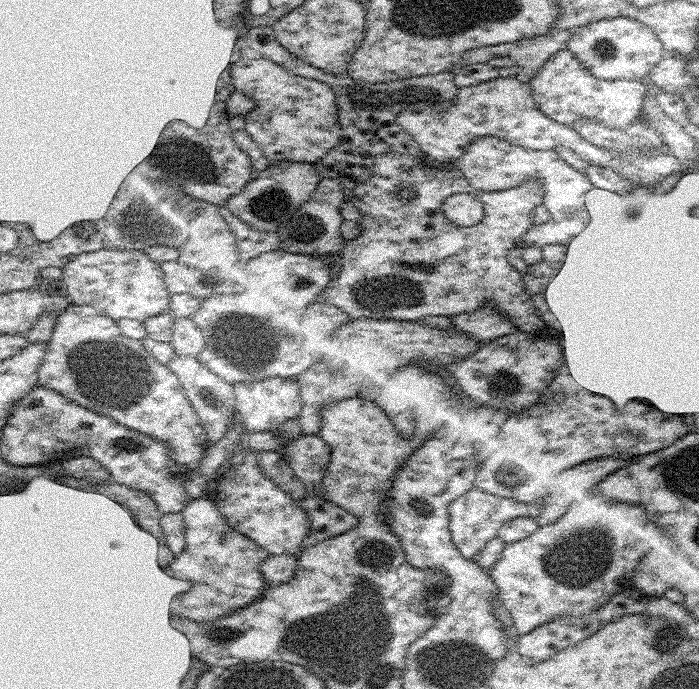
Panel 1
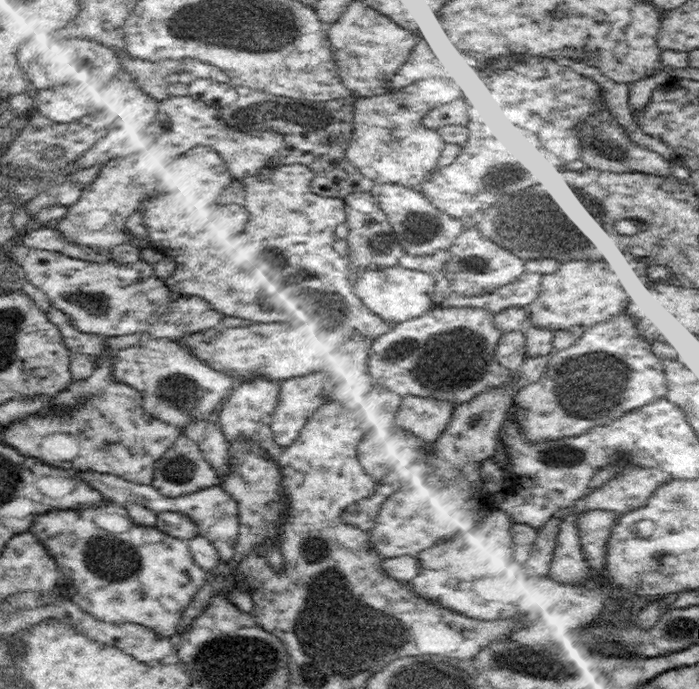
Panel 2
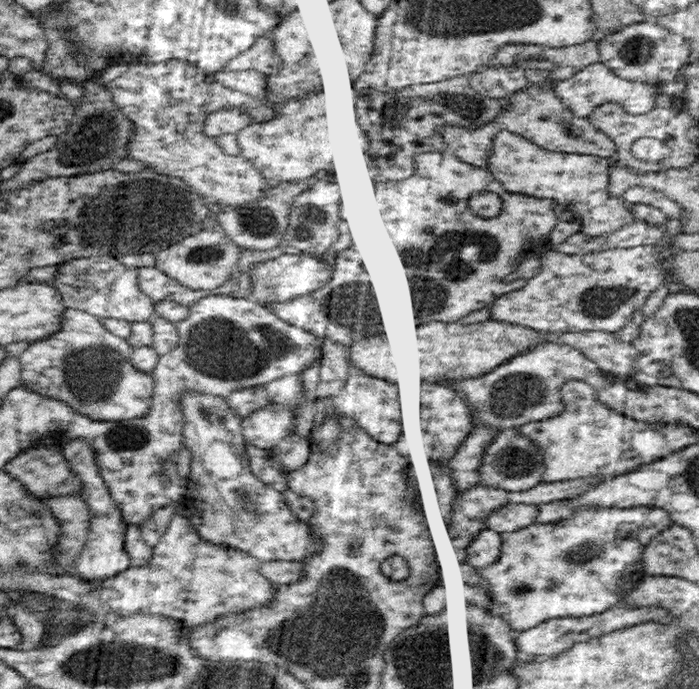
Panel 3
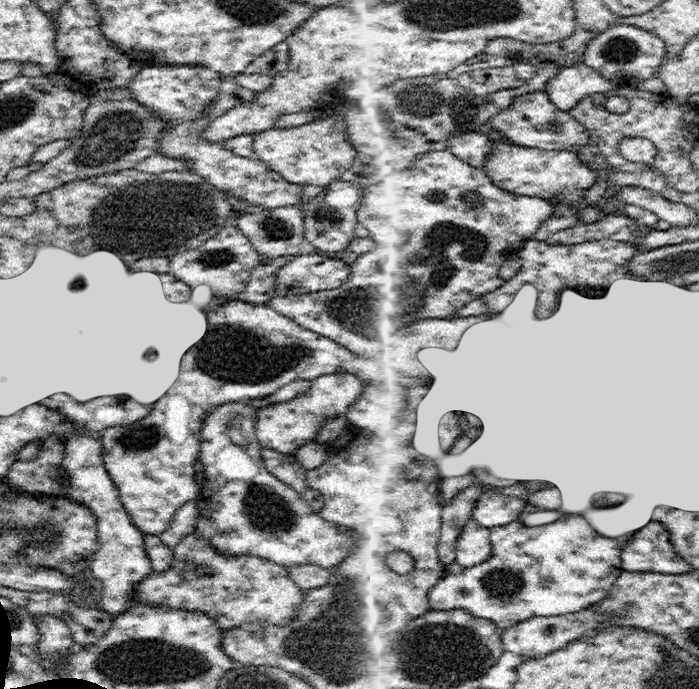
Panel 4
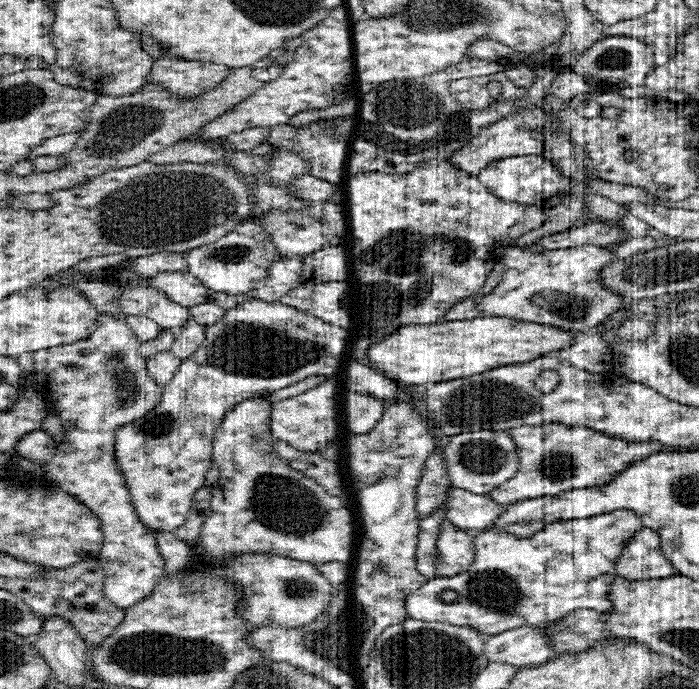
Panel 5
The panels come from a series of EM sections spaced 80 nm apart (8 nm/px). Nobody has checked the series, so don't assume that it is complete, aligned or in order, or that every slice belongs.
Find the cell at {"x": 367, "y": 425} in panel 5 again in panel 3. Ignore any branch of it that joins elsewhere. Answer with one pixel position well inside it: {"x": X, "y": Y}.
{"x": 374, "y": 403}

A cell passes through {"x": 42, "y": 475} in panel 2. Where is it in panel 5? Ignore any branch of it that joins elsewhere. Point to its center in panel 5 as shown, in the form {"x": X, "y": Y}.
{"x": 695, "y": 500}

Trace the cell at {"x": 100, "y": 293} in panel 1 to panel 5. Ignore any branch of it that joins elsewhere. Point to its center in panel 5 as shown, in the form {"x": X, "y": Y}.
{"x": 138, "y": 300}

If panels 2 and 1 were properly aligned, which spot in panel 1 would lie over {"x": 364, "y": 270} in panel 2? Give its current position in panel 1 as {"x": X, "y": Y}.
{"x": 324, "y": 253}

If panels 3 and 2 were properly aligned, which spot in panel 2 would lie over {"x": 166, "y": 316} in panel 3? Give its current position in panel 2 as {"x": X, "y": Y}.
{"x": 511, "y": 329}

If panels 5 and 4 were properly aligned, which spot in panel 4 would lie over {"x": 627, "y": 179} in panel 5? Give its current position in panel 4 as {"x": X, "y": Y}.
{"x": 636, "y": 173}

